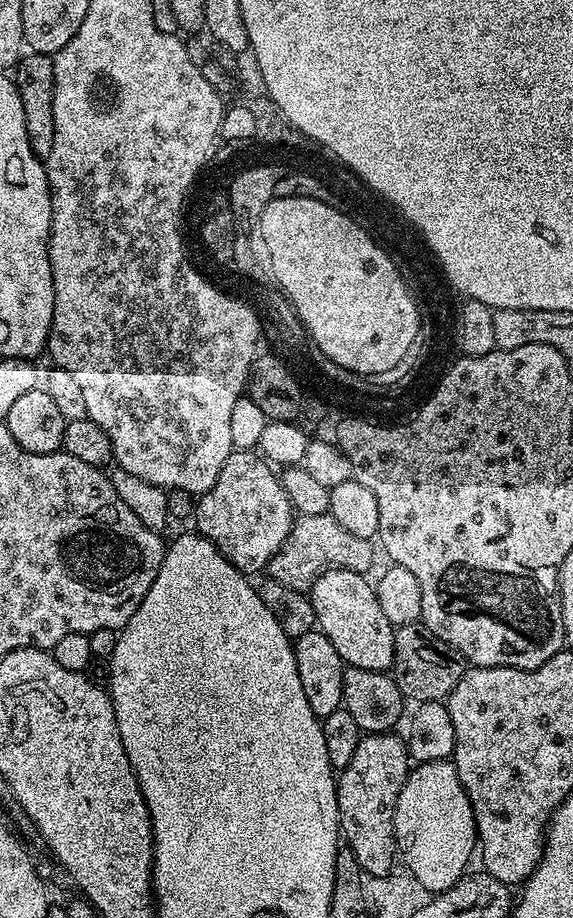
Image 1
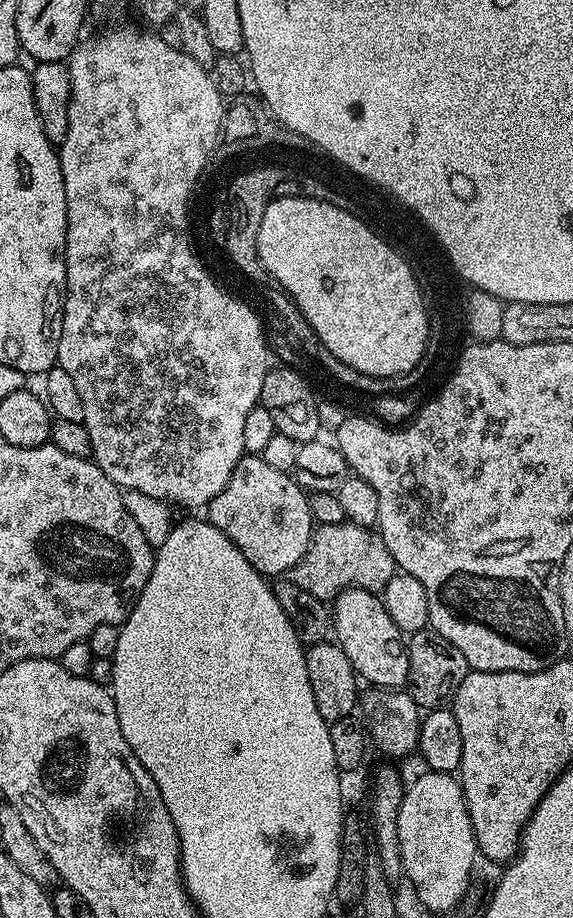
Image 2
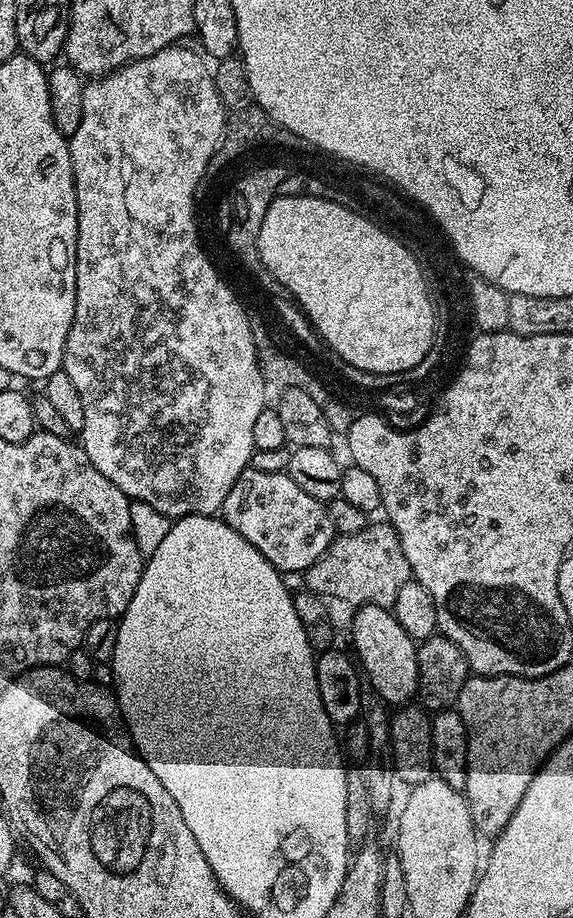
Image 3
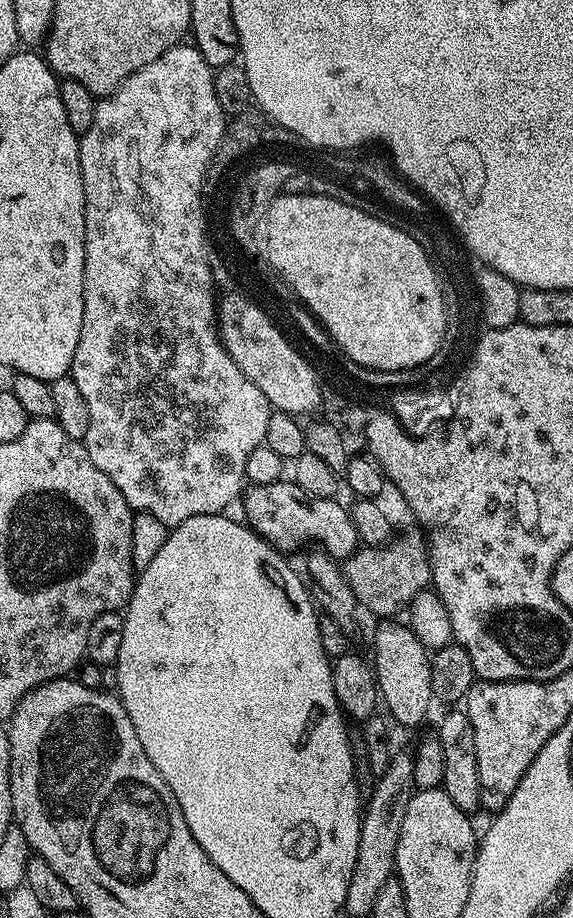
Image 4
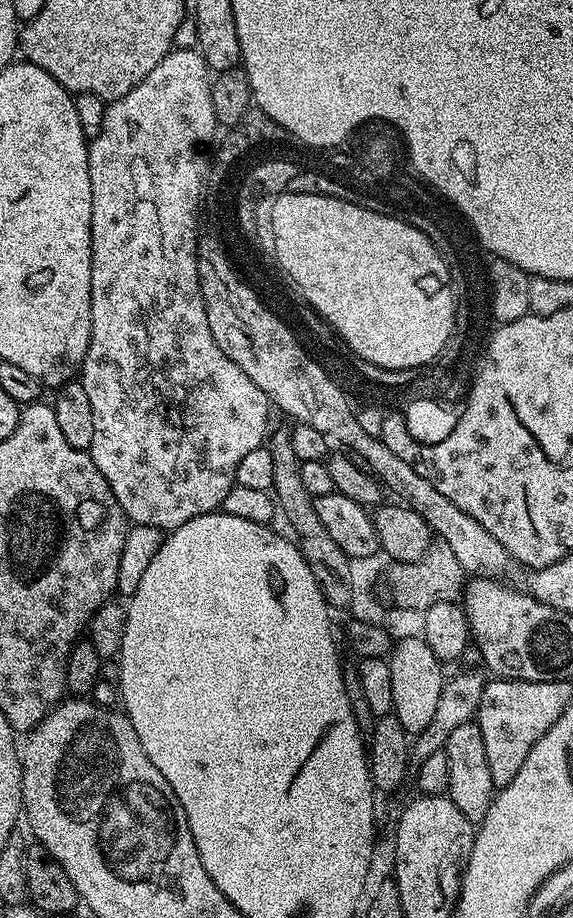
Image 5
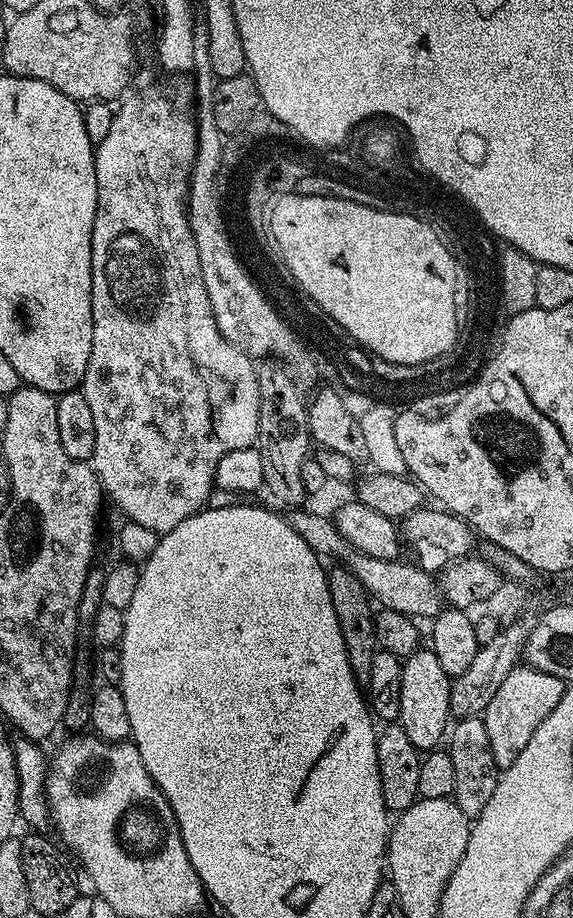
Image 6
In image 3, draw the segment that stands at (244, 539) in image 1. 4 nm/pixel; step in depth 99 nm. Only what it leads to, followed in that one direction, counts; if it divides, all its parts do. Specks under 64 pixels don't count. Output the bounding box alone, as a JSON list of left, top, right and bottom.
[222,466,337,574]

